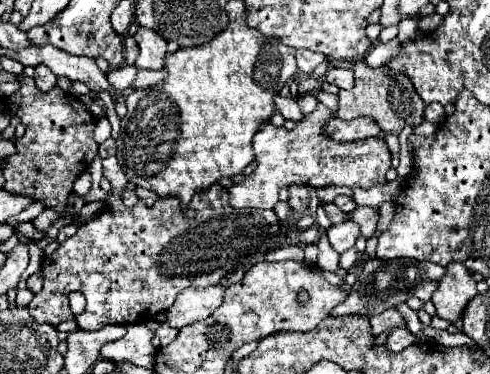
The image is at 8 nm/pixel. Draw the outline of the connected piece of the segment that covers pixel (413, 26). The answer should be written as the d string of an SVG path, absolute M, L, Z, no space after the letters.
M418 18L404 19L399 23L398 39L403 43L415 38L418 31Z

